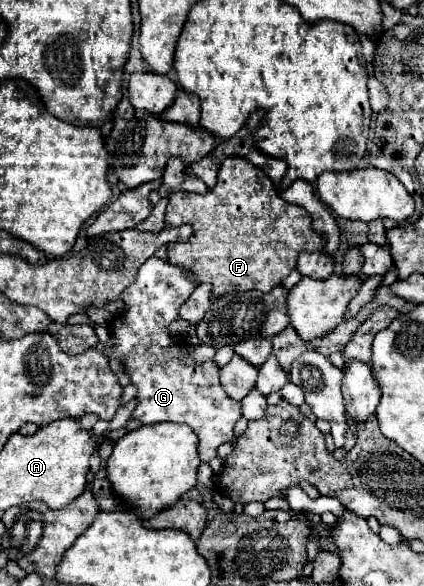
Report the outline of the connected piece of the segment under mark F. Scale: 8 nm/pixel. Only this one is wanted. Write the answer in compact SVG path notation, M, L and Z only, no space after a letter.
M235 155L227 157L221 163L217 185L213 187L213 191L209 189L205 195L187 191L171 193L165 221L167 225L183 225L183 223L193 225L193 235L189 241L167 245L169 261L193 271L199 283L211 283L215 297L249 289L271 291L297 265L299 251L321 251L325 247L325 237L321 237L315 229L311 229L309 213L297 205L289 205L287 201L283 201L277 195L273 181L259 167L249 163L245 157Z

